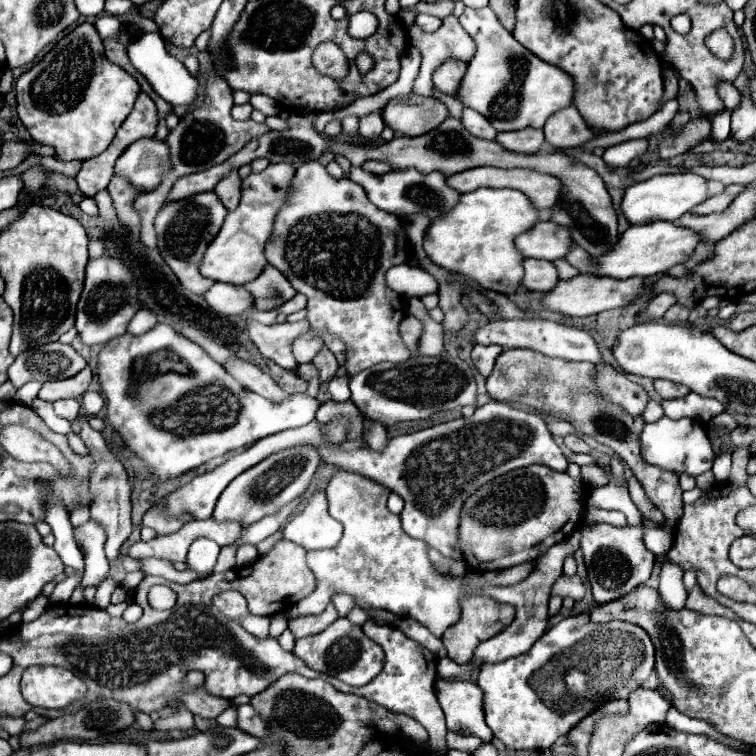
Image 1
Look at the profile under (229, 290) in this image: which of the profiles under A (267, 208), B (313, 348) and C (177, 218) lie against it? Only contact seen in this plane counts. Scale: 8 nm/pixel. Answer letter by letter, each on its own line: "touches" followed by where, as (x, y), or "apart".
A: touches (229, 282)
B: apart
C: touches (209, 288)

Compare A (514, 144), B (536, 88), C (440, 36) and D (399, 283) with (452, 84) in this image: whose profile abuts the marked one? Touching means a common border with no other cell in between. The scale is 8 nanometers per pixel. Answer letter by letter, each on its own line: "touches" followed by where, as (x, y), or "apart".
A: apart
B: touches (462, 79)
C: touches (442, 65)
D: apart

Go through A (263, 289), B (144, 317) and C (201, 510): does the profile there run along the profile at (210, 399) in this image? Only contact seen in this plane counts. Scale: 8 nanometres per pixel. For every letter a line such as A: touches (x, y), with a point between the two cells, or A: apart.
A: apart
B: touches (142, 333)
C: touches (297, 427)

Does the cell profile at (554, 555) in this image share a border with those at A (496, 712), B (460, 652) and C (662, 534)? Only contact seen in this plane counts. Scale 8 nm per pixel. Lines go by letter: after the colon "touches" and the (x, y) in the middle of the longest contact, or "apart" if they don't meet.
A: touches (514, 655)
B: touches (503, 628)
C: apart

